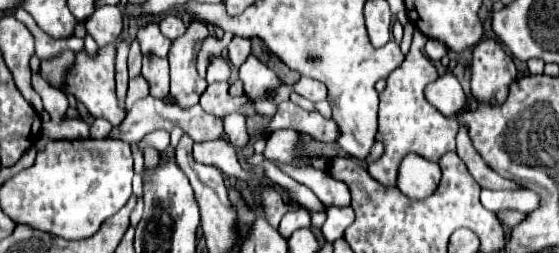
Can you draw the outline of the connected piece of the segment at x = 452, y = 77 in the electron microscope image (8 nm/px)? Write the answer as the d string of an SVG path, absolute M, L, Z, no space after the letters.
M449 65L443 77L437 77L433 83L427 85L425 99L447 117L453 117L461 111L461 107L465 105L465 93L457 75L453 73L453 65Z

